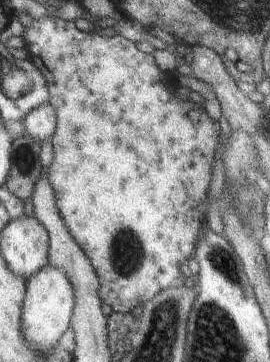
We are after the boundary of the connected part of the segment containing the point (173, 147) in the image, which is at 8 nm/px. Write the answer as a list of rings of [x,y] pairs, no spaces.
[[[46,16],[46,18],[34,19],[28,28],[24,28],[21,36],[25,40],[29,57],[40,58],[42,66],[47,69],[48,76],[45,79],[49,90],[49,102],[56,110],[57,122],[55,132],[52,135],[54,157],[52,164],[47,167],[48,180],[54,188],[56,206],[58,206],[62,220],[66,222],[72,238],[78,242],[78,246],[84,250],[84,254],[91,259],[100,284],[98,294],[100,294],[101,302],[106,302],[113,311],[126,314],[130,313],[135,306],[143,306],[147,300],[152,300],[161,290],[170,287],[184,287],[185,277],[180,271],[180,264],[188,263],[196,246],[198,246],[198,242],[200,242],[203,229],[207,227],[207,220],[204,218],[206,200],[208,200],[206,188],[210,182],[210,166],[212,166],[212,158],[214,158],[214,150],[216,150],[216,142],[218,142],[219,124],[212,122],[206,116],[203,104],[192,104],[193,101],[189,98],[186,100],[190,100],[190,102],[182,102],[180,94],[177,91],[174,94],[175,83],[168,78],[168,73],[164,73],[158,68],[153,54],[142,52],[134,42],[122,35],[100,36],[93,31],[85,32],[78,29],[74,21]]]

